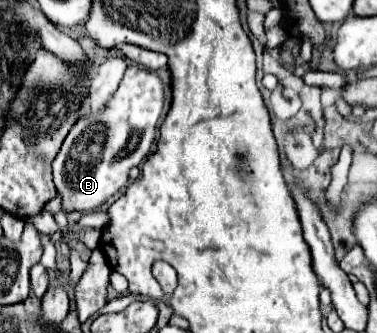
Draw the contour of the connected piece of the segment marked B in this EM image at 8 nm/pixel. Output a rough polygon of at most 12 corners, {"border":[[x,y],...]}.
{"border":[[134,63],[110,105],[52,161],[62,207],[94,211],[128,183],[162,115]]}

